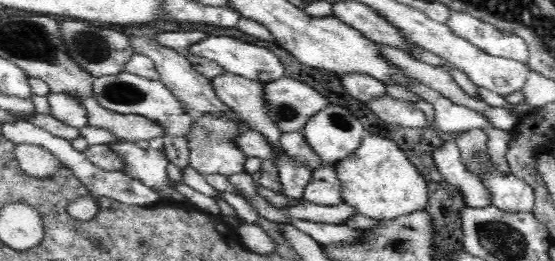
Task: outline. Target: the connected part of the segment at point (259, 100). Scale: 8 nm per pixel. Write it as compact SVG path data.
M224 72L212 81L217 99L240 115L249 130L260 132L274 150L281 151L282 132L268 116L264 87L267 83Z

